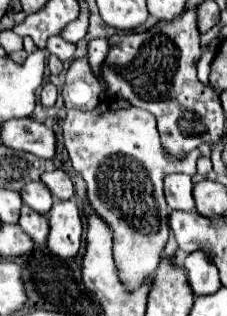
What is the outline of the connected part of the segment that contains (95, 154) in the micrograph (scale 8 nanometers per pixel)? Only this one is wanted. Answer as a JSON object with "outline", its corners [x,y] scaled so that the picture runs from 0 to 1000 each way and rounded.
{"outline":[[[449,320],[388,358],[308,345],[273,402],[317,528],[388,579],[388,642],[493,718],[520,883],[581,927],[687,858],[749,744],[740,649],[714,649],[722,560],[749,547],[855,554],[863,503],[925,497],[925,465],[890,453],[802,503],[740,497],[714,484],[705,434],[687,434],[687,377],[670,358],[599,345],[555,320]]]}

